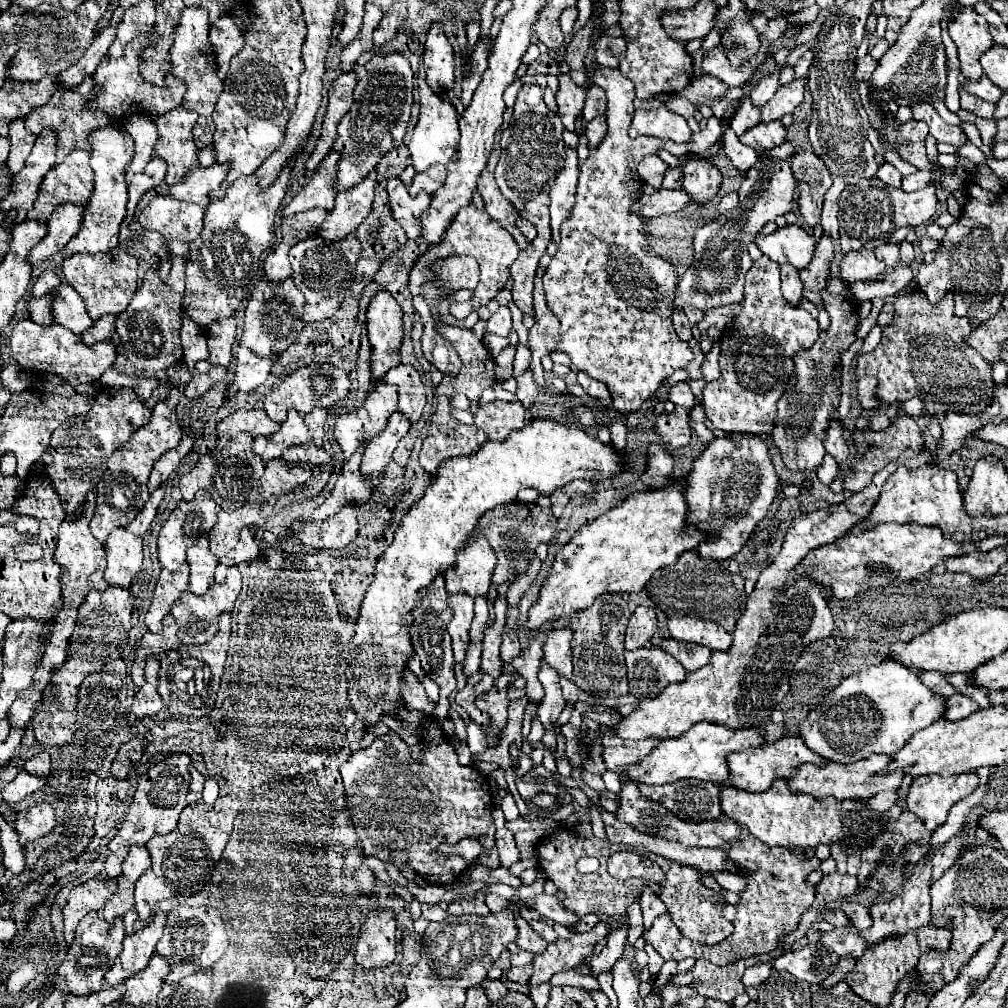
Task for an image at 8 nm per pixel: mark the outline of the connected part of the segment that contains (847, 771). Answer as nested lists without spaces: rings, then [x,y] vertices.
[[[871,755],[871,757],[861,759],[857,763],[849,763],[849,765],[827,763],[825,767],[803,763],[795,771],[795,775],[787,779],[787,783],[789,783],[791,793],[805,793],[805,795],[811,795],[815,799],[825,799],[825,797],[835,797],[837,801],[843,801],[843,799],[869,799],[879,791],[885,791],[885,789],[897,791],[899,789],[903,773],[891,771],[891,773],[881,775],[881,771],[889,765],[889,759],[891,759],[889,755]]]

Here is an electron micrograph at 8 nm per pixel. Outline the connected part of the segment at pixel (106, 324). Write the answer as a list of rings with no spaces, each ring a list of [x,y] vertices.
[[[103,315],[99,321],[93,323],[93,327],[81,335],[81,341],[87,345],[93,345],[97,341],[111,339],[115,335],[115,315]]]

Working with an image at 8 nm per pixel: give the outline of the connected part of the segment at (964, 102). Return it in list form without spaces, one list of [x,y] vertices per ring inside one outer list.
[[[963,85],[959,87],[959,95],[961,95],[961,109],[965,109],[969,113],[975,113],[981,119],[993,117],[993,111],[995,111],[995,105],[993,103],[987,103],[987,101],[971,95]]]

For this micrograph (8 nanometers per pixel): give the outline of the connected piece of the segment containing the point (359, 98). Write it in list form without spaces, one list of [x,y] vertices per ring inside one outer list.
[[[383,53],[365,63],[365,71],[359,75],[359,81],[355,87],[355,101],[353,101],[349,113],[341,119],[341,123],[337,127],[335,147],[341,151],[341,159],[339,159],[335,191],[351,189],[355,183],[359,183],[363,177],[367,177],[377,167],[377,163],[381,161],[381,157],[385,153],[389,153],[393,147],[403,143],[411,105],[413,105],[413,71],[409,67],[407,57],[403,57],[401,53]]]

